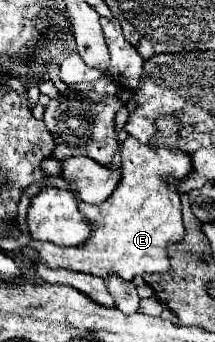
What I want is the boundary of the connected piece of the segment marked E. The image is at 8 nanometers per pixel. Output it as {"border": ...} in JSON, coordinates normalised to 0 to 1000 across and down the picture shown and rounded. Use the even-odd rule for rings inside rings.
{"border":[[[749,342],[749,354],[730,354],[730,436],[693,436],[628,401],[591,401],[553,430],[572,488],[563,529],[526,570],[470,599],[367,588],[367,617],[433,664],[414,699],[358,722],[265,722],[247,711],[135,705],[135,722],[172,734],[172,751],[144,757],[144,769],[191,769],[237,787],[330,787],[479,816],[535,798],[572,822],[609,822],[628,804],[665,798],[777,798],[777,716],[842,711],[860,687],[842,646],[842,588],[814,547],[879,518],[879,453],[823,436],[777,436],[786,418],[823,418],[823,377],[842,377],[842,360],[814,342]],[[777,512],[814,518],[805,541],[767,535]]]}

